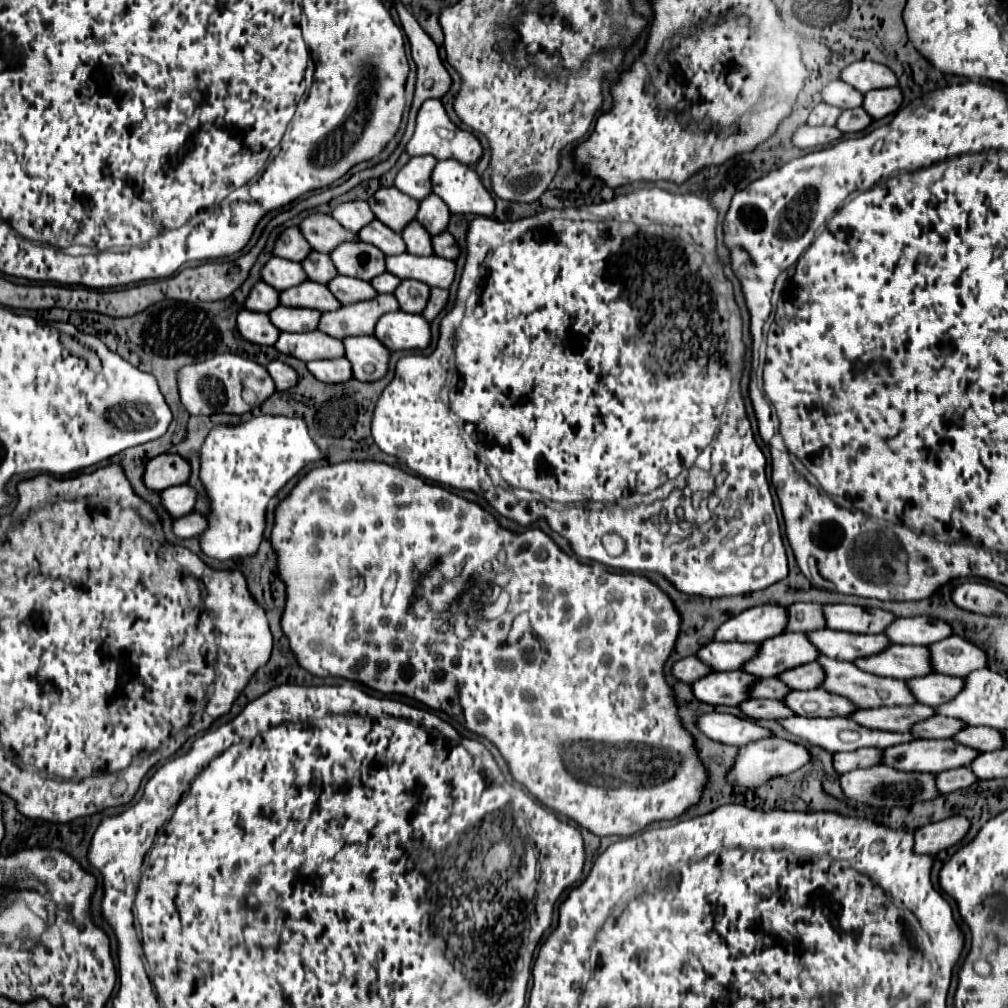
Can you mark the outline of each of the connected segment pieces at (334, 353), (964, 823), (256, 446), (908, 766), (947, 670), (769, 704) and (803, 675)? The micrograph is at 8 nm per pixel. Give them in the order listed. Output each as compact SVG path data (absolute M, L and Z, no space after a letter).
M321 330L313 332L281 332L275 348L281 354L299 358L303 362L311 360L327 360L327 358L343 358L345 346L341 340L323 334Z
M951 816L941 822L927 824L915 830L915 852L917 854L937 854L959 844L971 828L965 816Z
M257 416L235 428L213 428L201 448L201 480L211 496L211 524L199 536L203 552L217 560L255 554L265 528L267 502L307 462L319 458L323 458L323 454L315 442L311 442L301 418Z
M913 740L883 750L883 764L905 772L945 772L969 766L979 756L977 750L955 740Z
M959 636L935 642L929 646L929 650L935 672L943 672L949 676L967 676L973 670L987 668L987 654Z
M751 698L747 702L741 704L741 710L753 718L753 720L781 720L781 718L789 718L795 716L795 712L789 710L789 706L783 700L759 700L759 698Z
M811 662L811 664L803 664L799 668L791 668L783 672L781 680L793 690L811 690L823 684L823 676L825 676L825 670L821 668L821 664Z

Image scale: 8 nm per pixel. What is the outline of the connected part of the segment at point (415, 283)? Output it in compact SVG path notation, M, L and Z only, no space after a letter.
M403 280L401 286L395 290L395 296L403 312L421 314L429 302L429 286L419 280Z

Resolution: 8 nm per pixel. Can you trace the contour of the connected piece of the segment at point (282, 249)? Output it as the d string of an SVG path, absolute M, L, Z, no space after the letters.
M287 228L275 244L275 254L279 258L293 260L293 262L303 262L309 256L309 252L311 252L311 246L305 242L299 228Z

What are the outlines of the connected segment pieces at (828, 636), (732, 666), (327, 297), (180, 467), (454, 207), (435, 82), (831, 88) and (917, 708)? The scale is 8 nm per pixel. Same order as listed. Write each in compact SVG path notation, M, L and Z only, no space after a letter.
M829 628L809 632L809 640L819 648L823 656L843 662L869 658L891 646L891 640L885 634L847 634Z
M711 642L699 650L699 658L713 670L739 670L759 652L759 642Z
M311 280L281 292L281 304L293 308L315 308L319 312L337 310L341 306L341 302L333 298L331 290L325 284L315 284Z
M161 454L147 464L145 484L151 490L165 490L177 484L187 484L191 476L191 464L179 454Z
M441 160L433 170L433 194L437 194L453 214L491 216L495 200L483 186L477 172L457 160Z
M397 4L397 12L403 24L403 30L411 44L411 56L417 64L417 86L413 106L415 114L421 104L429 98L443 98L451 88L451 76L439 58L435 42L423 32L419 22L405 10L405 6Z
M835 80L823 88L823 100L837 108L859 108L863 104L863 94L843 80Z
M911 704L911 706L881 706L881 708L869 708L869 710L857 710L857 714L851 714L855 722L877 728L877 730L889 730L889 732L909 732L917 722L923 722L927 718L935 716L935 708L925 704Z

